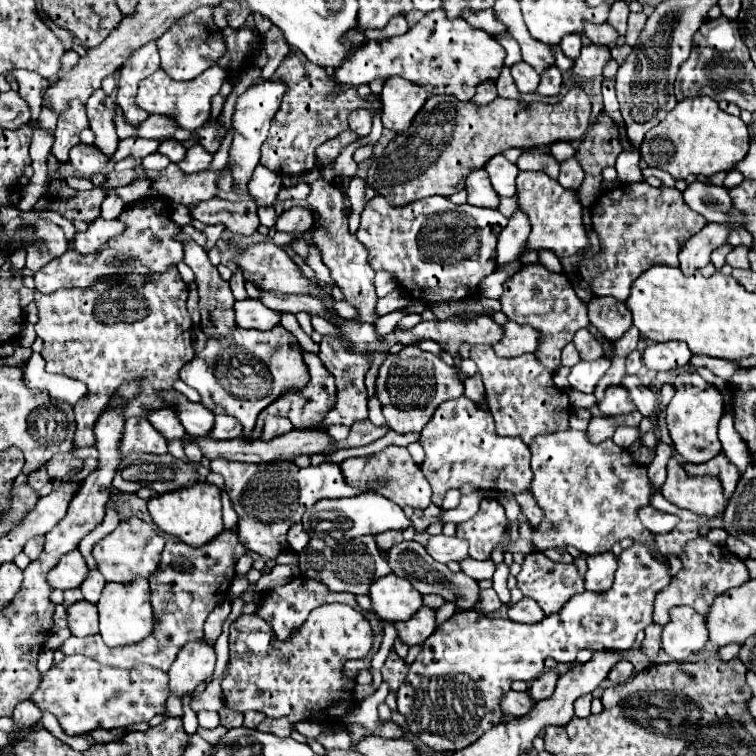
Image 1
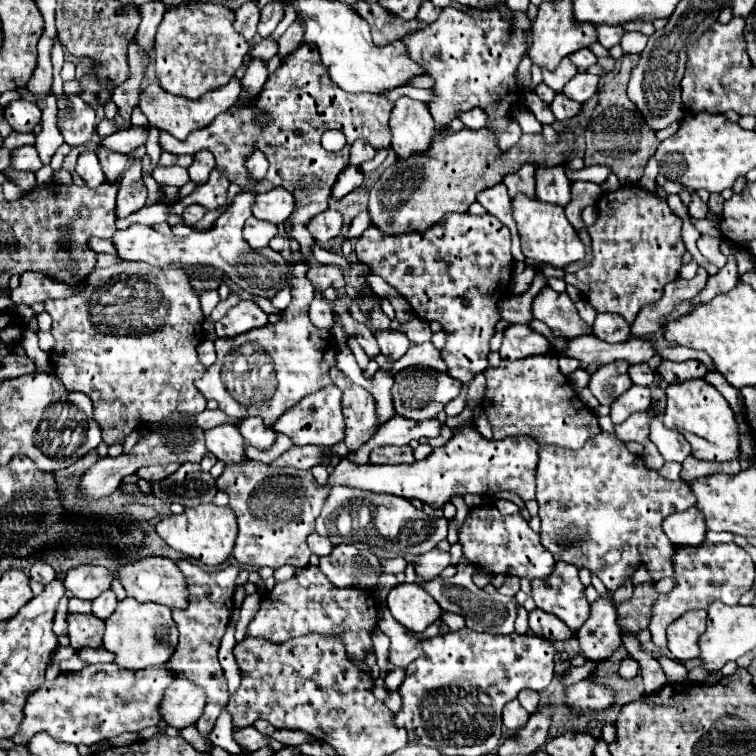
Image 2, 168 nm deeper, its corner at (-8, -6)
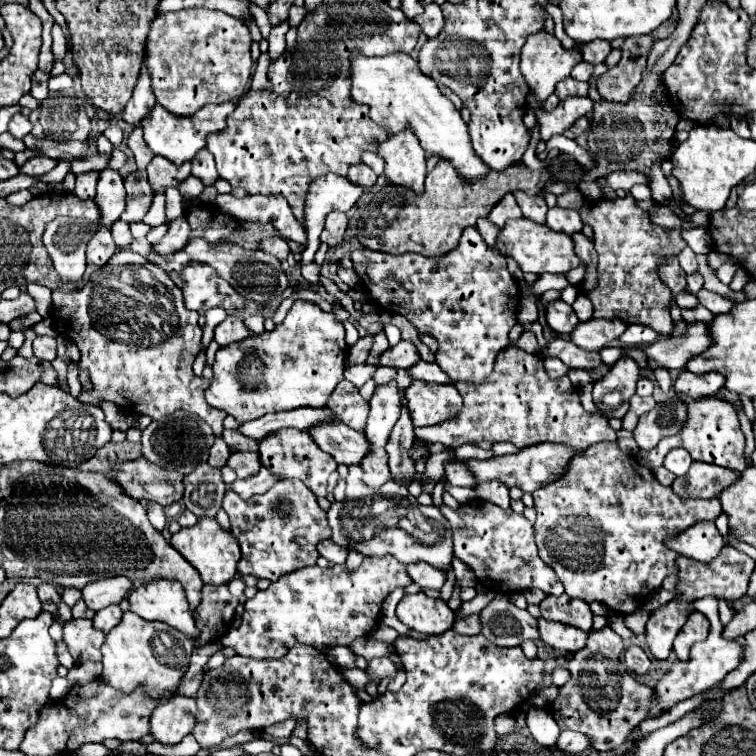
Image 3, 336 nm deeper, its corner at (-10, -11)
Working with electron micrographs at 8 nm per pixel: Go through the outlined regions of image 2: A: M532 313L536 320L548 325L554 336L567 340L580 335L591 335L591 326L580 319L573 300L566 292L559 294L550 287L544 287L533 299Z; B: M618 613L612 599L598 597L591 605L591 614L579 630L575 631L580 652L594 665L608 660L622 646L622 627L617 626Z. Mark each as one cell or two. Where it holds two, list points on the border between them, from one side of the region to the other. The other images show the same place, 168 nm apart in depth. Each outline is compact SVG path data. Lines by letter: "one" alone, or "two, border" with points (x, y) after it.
A: one
B: one

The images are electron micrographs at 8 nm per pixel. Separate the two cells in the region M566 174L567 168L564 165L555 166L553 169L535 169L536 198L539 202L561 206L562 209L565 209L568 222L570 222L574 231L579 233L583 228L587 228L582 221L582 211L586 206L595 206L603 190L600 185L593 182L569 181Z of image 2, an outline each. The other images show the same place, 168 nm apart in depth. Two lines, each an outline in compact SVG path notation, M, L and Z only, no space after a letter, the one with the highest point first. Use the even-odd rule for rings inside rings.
M564 165L555 166L553 169L535 169L536 198L538 201L566 209L566 206L571 202L571 181L566 177L566 174L567 168Z
M571 181L571 202L566 206L565 214L574 231L579 233L587 228L582 221L582 211L586 206L595 206L603 193L601 186L593 182Z

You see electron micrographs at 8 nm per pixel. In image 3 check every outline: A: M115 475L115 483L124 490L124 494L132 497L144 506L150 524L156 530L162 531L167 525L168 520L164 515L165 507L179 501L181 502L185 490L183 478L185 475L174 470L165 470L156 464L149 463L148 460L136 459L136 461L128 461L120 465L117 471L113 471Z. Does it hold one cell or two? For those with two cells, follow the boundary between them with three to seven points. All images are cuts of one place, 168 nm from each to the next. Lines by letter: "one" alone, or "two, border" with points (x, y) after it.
A: two, border (138, 501), (144, 499), (153, 500), (159, 502), (164, 507)

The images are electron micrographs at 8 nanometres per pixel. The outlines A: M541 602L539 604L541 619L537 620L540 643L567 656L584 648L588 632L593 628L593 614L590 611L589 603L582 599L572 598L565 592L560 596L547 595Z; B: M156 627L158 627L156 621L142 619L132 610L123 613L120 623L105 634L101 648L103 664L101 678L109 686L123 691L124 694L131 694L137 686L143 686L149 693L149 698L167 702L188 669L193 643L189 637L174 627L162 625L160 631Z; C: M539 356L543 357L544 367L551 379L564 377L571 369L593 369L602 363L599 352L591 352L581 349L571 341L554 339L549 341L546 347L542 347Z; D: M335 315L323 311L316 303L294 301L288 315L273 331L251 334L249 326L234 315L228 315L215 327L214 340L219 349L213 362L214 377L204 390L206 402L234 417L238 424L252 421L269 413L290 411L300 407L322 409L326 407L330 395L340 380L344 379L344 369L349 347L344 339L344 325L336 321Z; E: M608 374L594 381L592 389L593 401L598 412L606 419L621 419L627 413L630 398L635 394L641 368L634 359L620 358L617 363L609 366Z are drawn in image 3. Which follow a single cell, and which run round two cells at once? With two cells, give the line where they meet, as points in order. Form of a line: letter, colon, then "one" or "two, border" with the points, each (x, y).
A: two, border (541, 618), (564, 622), (587, 632)
B: one
C: two, border (543, 358), (557, 357), (571, 368)
D: two, border (251, 336), (235, 342), (219, 347)
E: one

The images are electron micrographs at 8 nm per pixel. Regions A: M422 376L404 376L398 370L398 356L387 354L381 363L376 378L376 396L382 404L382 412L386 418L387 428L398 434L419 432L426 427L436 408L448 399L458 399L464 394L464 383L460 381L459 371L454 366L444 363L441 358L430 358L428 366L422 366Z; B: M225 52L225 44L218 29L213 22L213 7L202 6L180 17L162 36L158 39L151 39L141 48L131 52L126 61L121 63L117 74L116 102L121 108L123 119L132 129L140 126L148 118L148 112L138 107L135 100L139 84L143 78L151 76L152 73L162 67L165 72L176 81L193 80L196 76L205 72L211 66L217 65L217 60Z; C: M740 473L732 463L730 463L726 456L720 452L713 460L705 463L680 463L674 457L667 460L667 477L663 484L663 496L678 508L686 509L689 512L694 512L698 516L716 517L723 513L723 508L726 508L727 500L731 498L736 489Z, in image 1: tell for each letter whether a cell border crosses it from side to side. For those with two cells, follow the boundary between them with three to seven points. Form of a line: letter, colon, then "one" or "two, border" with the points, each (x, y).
A: one
B: two, border (157, 39), (156, 46), (161, 66)
C: two, border (683, 463), (682, 466), (685, 471), (692, 476), (714, 476), (721, 485), (726, 500)

